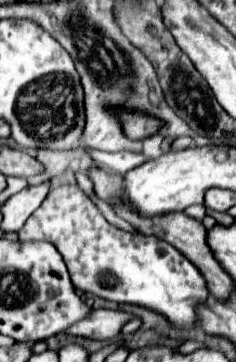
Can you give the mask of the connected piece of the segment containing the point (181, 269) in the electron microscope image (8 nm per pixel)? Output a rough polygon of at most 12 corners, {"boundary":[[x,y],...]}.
{"boundary":[[76,184],[18,232],[48,240],[72,284],[196,324],[200,270],[112,226]]}

